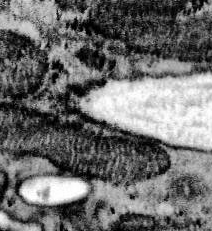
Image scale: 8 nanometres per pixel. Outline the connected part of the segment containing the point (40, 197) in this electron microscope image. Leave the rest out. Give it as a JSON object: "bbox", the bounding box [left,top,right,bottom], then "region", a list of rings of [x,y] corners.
{"bbox":[17,175,91,207],"region":[[[37,175],[17,185],[19,197],[35,207],[65,207],[83,201],[91,191],[87,177]]]}

